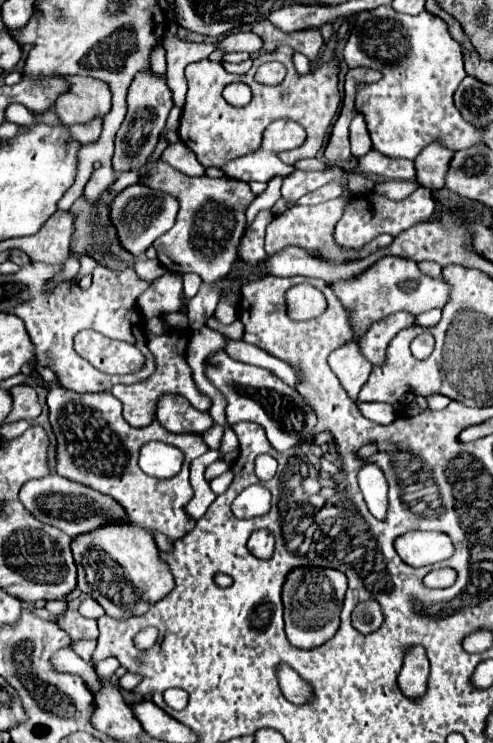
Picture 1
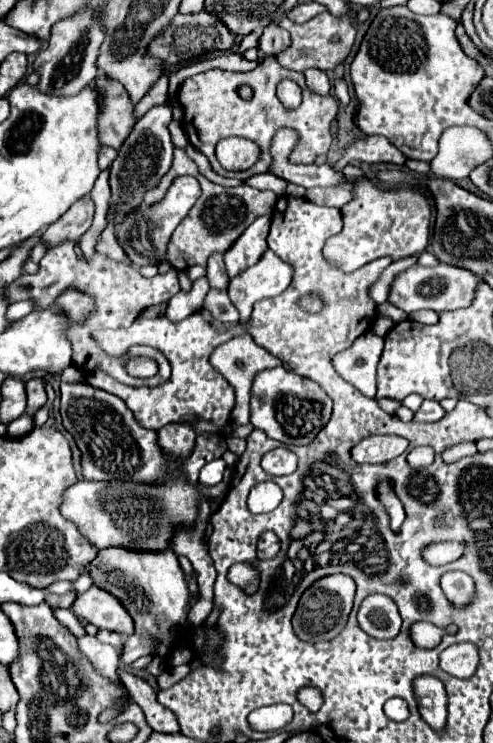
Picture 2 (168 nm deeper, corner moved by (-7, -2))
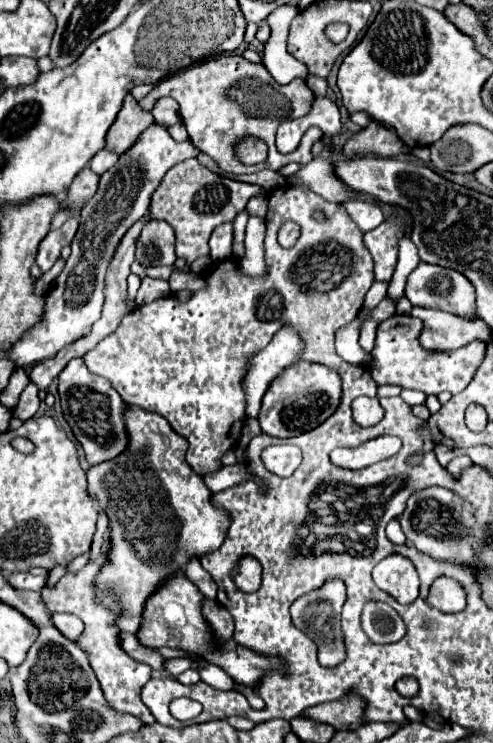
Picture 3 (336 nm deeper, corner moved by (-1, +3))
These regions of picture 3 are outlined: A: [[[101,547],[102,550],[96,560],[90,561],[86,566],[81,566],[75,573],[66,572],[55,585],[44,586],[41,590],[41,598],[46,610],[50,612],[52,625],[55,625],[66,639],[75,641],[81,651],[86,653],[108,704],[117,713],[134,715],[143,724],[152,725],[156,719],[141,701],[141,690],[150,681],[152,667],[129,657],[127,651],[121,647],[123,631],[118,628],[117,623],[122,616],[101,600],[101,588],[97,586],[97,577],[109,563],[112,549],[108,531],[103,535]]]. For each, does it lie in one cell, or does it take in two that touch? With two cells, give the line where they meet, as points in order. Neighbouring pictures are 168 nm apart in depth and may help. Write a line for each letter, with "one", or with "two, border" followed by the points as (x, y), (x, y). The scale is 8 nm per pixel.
A: two, border (50, 612), (69, 611), (81, 621), (83, 628), (75, 640)

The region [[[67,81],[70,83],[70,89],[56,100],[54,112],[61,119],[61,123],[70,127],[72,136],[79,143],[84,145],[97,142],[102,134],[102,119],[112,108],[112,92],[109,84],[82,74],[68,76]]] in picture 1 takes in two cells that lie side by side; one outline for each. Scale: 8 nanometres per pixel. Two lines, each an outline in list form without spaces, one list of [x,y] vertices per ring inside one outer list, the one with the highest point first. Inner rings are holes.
[[[82,74],[68,76],[67,81],[70,89],[59,96],[54,107],[61,123],[70,127],[106,117],[112,108],[112,92],[107,82]]]
[[[94,119],[92,123],[84,125],[70,126],[70,131],[82,145],[92,144],[97,142],[102,134],[102,119]]]

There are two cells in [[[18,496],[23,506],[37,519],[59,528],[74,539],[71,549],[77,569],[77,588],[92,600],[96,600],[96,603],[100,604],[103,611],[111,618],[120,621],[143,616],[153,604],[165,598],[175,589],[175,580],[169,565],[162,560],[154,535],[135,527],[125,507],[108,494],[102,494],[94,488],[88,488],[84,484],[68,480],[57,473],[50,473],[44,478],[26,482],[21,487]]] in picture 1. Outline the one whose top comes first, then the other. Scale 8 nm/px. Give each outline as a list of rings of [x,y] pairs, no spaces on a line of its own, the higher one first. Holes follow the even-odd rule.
[[[50,473],[44,478],[26,482],[21,487],[18,496],[23,506],[31,514],[34,514],[37,519],[45,524],[59,528],[73,539],[98,531],[99,528],[108,527],[108,524],[132,523],[125,507],[117,500],[108,496],[108,494],[98,492],[94,488],[88,488],[84,484],[59,476],[57,473]]]
[[[108,524],[108,527],[99,528],[98,531],[74,538],[71,549],[77,569],[77,588],[92,600],[96,600],[96,603],[100,604],[103,611],[111,618],[120,621],[143,616],[153,604],[165,598],[175,589],[175,580],[169,565],[162,560],[154,535],[135,527],[135,524]]]

